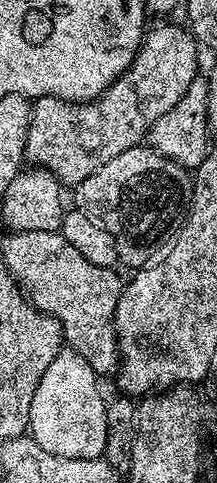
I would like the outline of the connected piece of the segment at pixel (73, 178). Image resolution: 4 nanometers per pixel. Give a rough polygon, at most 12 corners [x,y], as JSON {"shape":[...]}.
{"shape":[[181,27],[141,40],[99,98],[44,95],[25,159],[63,185],[138,146],[197,79]]}

